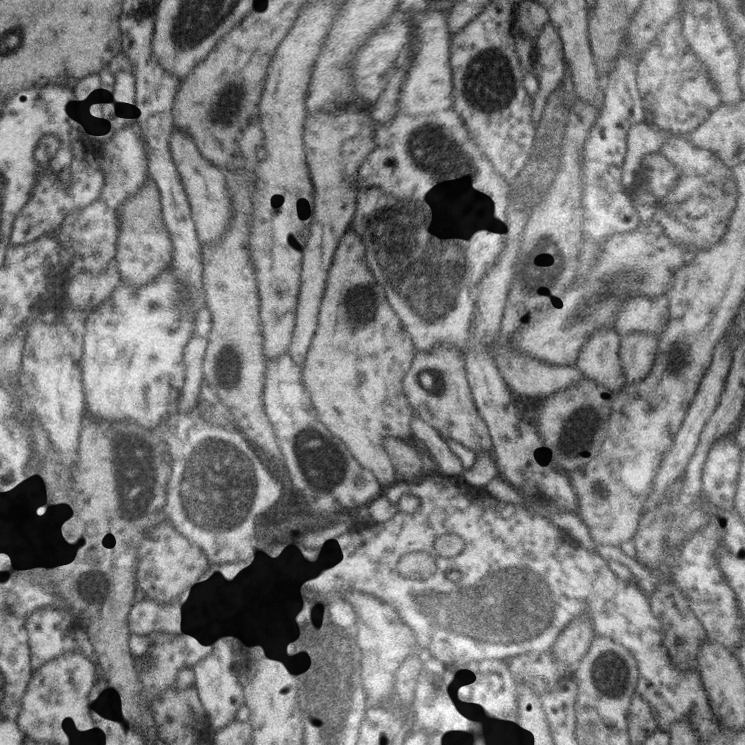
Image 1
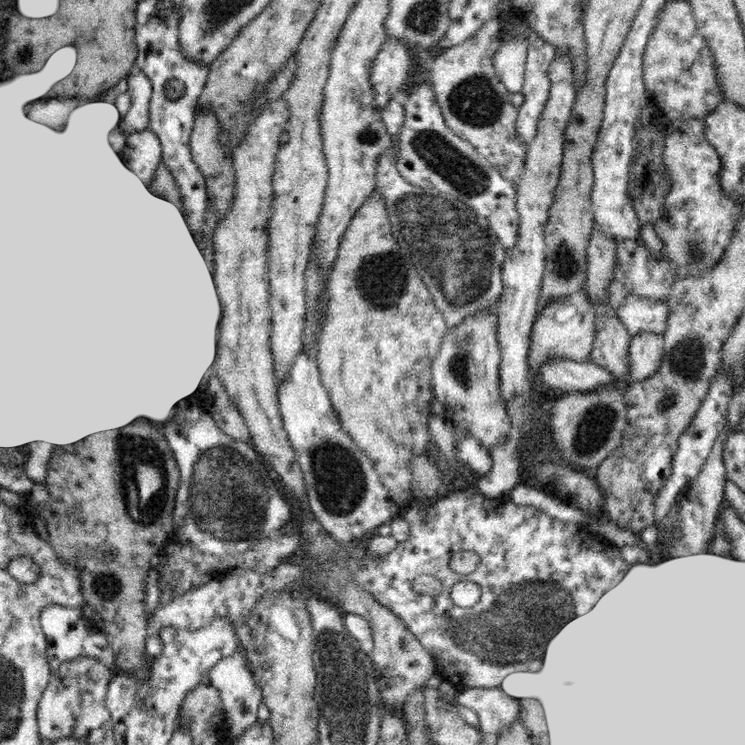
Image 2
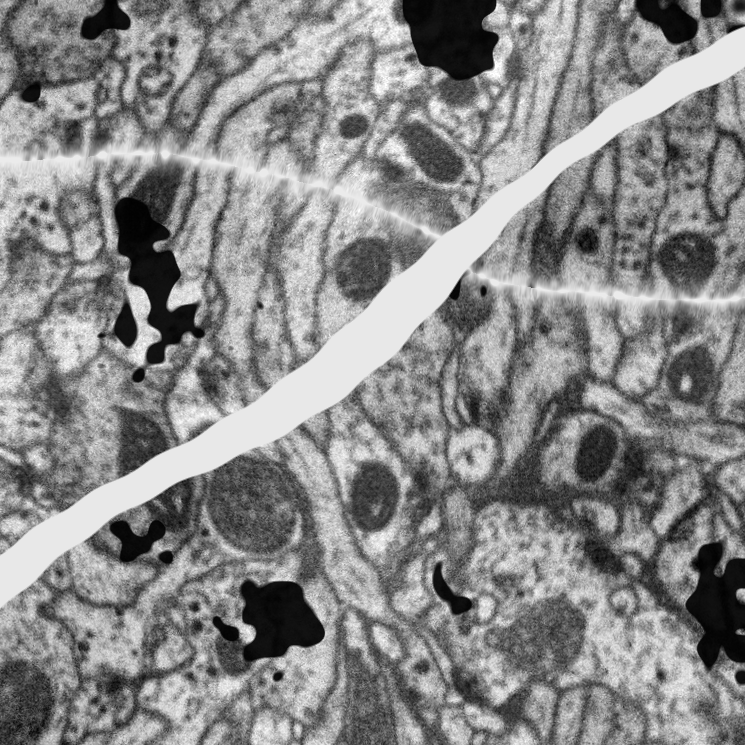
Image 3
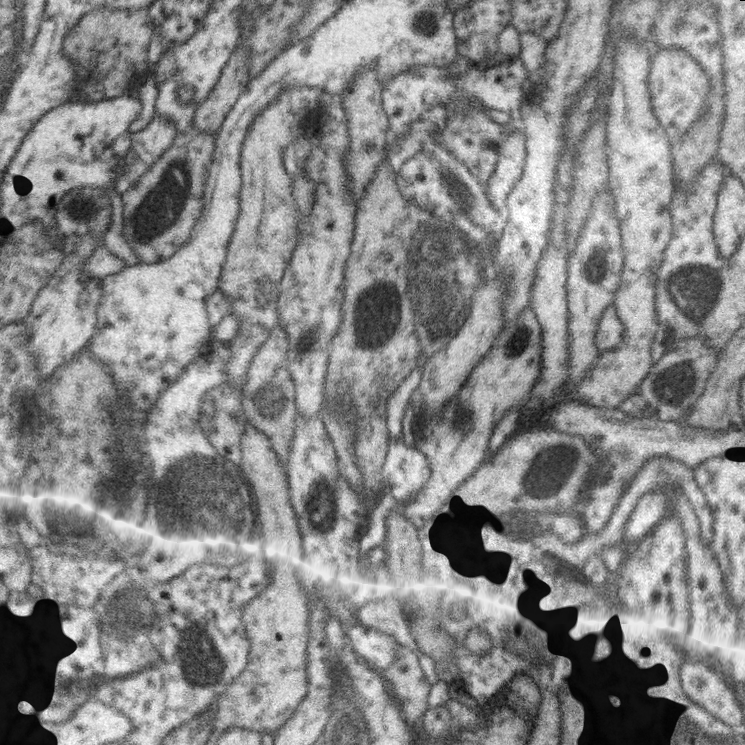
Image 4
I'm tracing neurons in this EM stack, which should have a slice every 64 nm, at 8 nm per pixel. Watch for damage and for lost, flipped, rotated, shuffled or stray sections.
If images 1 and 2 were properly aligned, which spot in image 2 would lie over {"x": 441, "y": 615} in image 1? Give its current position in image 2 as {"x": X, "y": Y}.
{"x": 453, "y": 636}

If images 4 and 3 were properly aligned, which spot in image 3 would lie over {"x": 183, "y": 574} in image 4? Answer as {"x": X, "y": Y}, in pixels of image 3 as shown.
{"x": 215, "y": 567}

